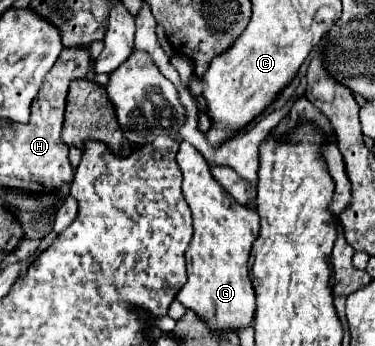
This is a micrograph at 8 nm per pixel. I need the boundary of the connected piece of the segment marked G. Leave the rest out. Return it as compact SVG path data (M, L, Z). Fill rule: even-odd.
M180 143L176 161L182 169L182 193L192 209L194 233L186 249L188 281L176 299L208 321L210 329L240 329L252 323L254 317L254 285L248 275L248 257L258 235L258 213L236 203L222 185L210 175L206 159L190 143Z

